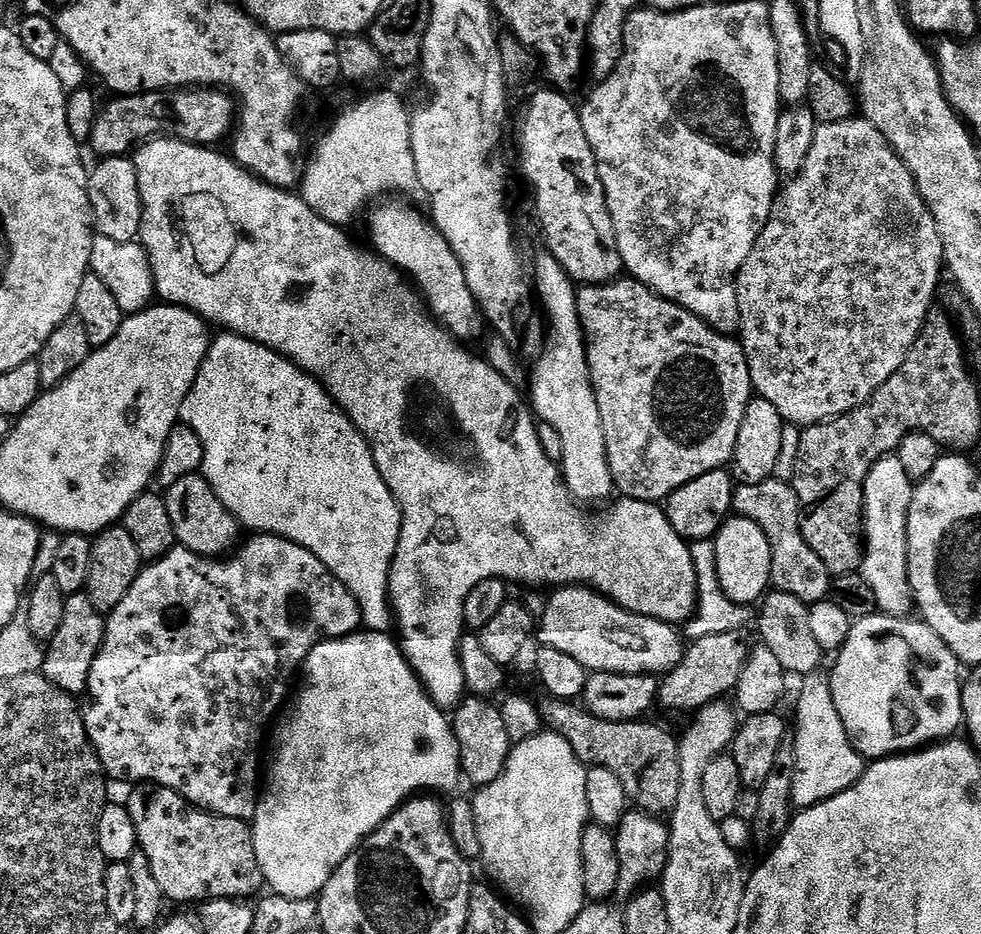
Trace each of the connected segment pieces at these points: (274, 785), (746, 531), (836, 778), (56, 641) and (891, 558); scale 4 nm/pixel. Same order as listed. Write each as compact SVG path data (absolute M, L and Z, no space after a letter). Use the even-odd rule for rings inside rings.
M359 630L359 631L360 631L360 632L356 632L356 631L353 631L353 632L352 632L352 633L351 633L351 634L340 634L340 635L337 635L337 636L336 636L336 637L335 637L335 638L325 638L325 639L323 639L323 640L321 640L321 641L320 641L320 643L318 643L318 644L315 644L315 646L314 646L314 647L313 647L313 648L311 648L311 649L310 649L310 650L309 650L309 652L308 652L308 655L307 655L307 656L305 656L305 657L303 657L303 660L302 660L302 676L303 676L303 672L304 672L304 681L302 681L302 682L301 682L301 684L300 684L300 689L298 689L298 688L299 688L299 684L298 684L298 687L297 687L297 688L296 688L296 689L295 689L295 692L294 692L294 695L293 695L293 696L292 696L292 697L291 697L291 700L290 700L290 703L289 703L289 704L288 704L288 705L287 705L287 707L285 707L285 708L284 708L284 709L283 709L283 712L282 712L282 715L281 715L281 716L280 716L280 717L279 717L279 720L280 720L280 719L281 719L281 720L280 720L280 725L278 725L278 724L279 724L279 720L278 720L278 723L277 723L277 724L276 724L276 725L275 725L275 728L276 728L276 727L277 727L277 728L276 728L276 733L274 733L274 734L273 734L273 736L272 736L272 733L271 733L271 736L270 736L270 748L271 748L271 744L272 744L272 765L270 765L270 766L269 766L269 768L268 768L268 765L267 765L267 768L266 768L266 779L265 779L265 780L264 780L264 781L263 781L263 784L262 784L262 791L261 791L261 794L260 794L260 802L259 802L259 804L257 804L257 805L256 805L256 816L255 816L255 818L253 818L253 819L252 819L252 821L251 821L251 822L250 822L250 827L251 827L251 830L252 830L252 843L251 843L251 845L250 845L250 852L251 852L251 855L252 855L252 856L253 856L253 857L254 857L254 864L255 864L255 867L256 867L256 868L257 868L257 869L258 869L258 872L259 872L259 868L258 868L258 867L260 867L260 872L261 872L261 874L262 874L262 875L264 875L264 880L265 880L265 882L266 882L266 883L268 883L268 884L269 884L269 886L270 886L270 887L272 887L272 888L270 888L270 889L271 889L271 891L272 891L272 892L273 892L273 893L275 893L275 895L277 895L277 896L285 896L285 897L286 897L286 898L288 898L288 899L313 899L313 898L316 898L316 897L319 897L319 894L320 894L320 892L321 892L321 891L322 891L322 890L323 890L323 889L324 889L324 887L325 887L325 886L326 886L326 882L327 882L327 881L328 881L328 880L329 880L329 878L331 878L331 876L332 876L332 875L333 875L333 874L334 874L334 870L338 870L338 866L342 866L342 862L343 862L343 861L344 861L344 860L345 860L345 859L346 859L346 857L347 857L347 856L349 856L349 854L351 854L351 852L353 852L353 850L354 850L354 849L356 849L356 848L358 848L358 847L360 847L360 845L361 845L361 844L363 844L363 843L364 843L364 840L365 840L365 839L366 839L366 837L367 837L367 836L368 836L368 835L369 835L369 834L371 834L371 833L372 833L372 832L373 832L373 831L374 831L374 830L378 830L378 826L382 826L382 822L386 822L386 818L390 818L390 814L394 814L394 813L395 813L395 812L397 812L397 810L398 810L398 809L400 809L400 805L401 805L401 804L403 804L403 803L404 803L404 801L406 801L406 800L411 800L411 799L413 799L413 797L415 797L415 796L416 796L416 795L417 795L417 794L424 794L424 793L427 793L427 792L428 792L428 791L429 791L429 790L431 790L431 791L432 791L432 792L433 792L433 793L436 793L436 792L448 792L448 791L450 791L450 790L451 790L451 788L452 788L452 787L454 787L454 786L455 786L455 784L456 784L456 783L458 783L458 782L459 782L459 783L461 783L461 780L462 780L462 769L461 769L461 767L460 767L460 747L459 747L459 746L458 746L458 742L457 742L457 741L456 741L456 731L454 731L454 729L452 729L452 720L451 720L451 719L449 719L449 717L447 717L447 718L446 718L446 717L444 717L444 716L447 716L447 715L446 715L446 712L445 712L445 709L442 709L442 708L439 708L439 707L438 707L438 705L436 705L436 704L435 704L435 702L434 702L434 701L432 701L432 698L431 698L431 696L429 696L429 695L428 695L428 693L427 693L427 692L425 692L425 690L424 690L424 686L423 686L423 684L421 684L421 683L420 683L420 677L419 677L419 676L417 676L417 675L416 675L416 673L415 673L415 672L414 672L414 671L413 671L413 668L412 668L412 666L411 666L411 664L409 664L409 663L408 663L408 661L407 661L407 660L405 660L405 659L404 659L404 653L403 653L403 651L402 651L402 649L401 649L401 647L400 647L400 645L399 645L399 643L397 643L397 641L396 641L396 640L395 640L395 639L393 639L393 640L391 640L391 638L390 638L390 637L391 637L391 635L389 635L389 633L388 633L388 632L370 632L370 631L367 631L367 630Z
M739 514L733 515L724 521L716 533L714 547L718 582L724 593L736 604L755 605L772 584L772 557L768 550L768 539L758 522Z
M827 679L807 681L804 693L796 704L796 745L797 764L792 771L792 803L797 809L813 808L823 800L842 794L853 788L866 771L866 761L844 728L842 718L834 704L832 685Z
M72 594L65 599L64 617L58 630L47 641L42 665L44 679L69 694L87 693L90 670L94 666L94 658L104 645L104 626L106 620L84 594Z
M899 455L883 456L872 467L870 474L864 483L864 506L862 519L864 532L866 533L866 547L864 561L860 563L859 575L865 582L876 599L876 607L881 613L889 616L907 617L911 608L914 608L914 597L910 586L910 574L908 573L908 515L910 514L910 502L914 491L914 481L906 474L902 467Z

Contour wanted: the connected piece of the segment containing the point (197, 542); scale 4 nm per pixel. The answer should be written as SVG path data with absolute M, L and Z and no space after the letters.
M190 474L174 482L174 486L167 489L164 501L172 529L176 532L176 544L179 547L188 548L200 556L209 558L223 557L237 547L242 529L222 506L222 502L216 497L203 475Z

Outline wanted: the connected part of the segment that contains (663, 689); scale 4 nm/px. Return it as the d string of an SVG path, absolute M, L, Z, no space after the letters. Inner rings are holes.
M740 632L710 634L695 637L685 647L682 662L672 667L658 686L658 704L668 712L689 712L695 714L708 704L725 699L724 695L735 693L736 683L748 661L749 645L744 645Z

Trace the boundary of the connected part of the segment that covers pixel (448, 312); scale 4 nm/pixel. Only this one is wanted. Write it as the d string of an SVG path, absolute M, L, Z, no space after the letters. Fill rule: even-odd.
M385 199L367 213L368 232L372 235L371 247L393 268L404 274L409 272L416 279L415 287L424 291L423 299L426 304L428 299L427 307L431 315L457 340L469 342L468 340L474 339L480 332L482 313L465 286L461 266L449 250L444 235L438 231L431 219L425 213L423 216L422 213L415 212L410 205L403 204L400 200L403 199Z

